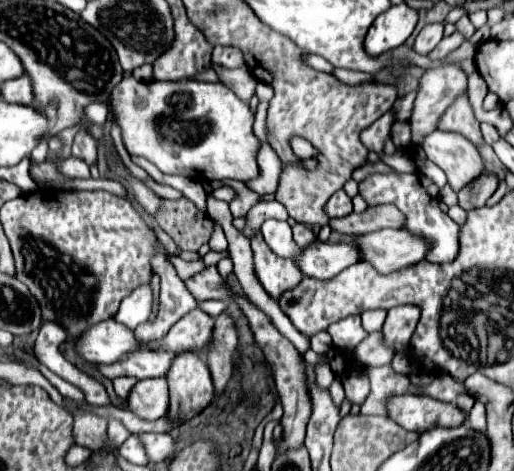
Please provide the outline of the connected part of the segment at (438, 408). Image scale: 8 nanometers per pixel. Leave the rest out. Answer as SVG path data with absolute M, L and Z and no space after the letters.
M401 395L399 399L391 399L391 415L395 423L399 423L407 431L423 433L431 427L455 427L467 421L467 415L455 405L437 401L429 395Z

